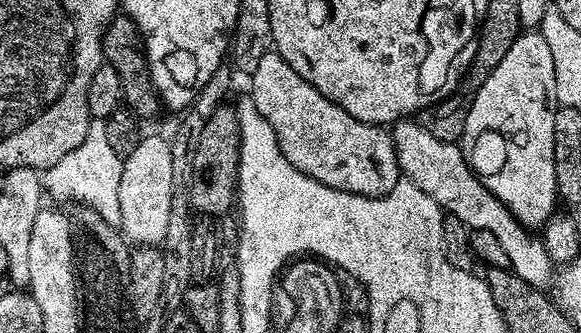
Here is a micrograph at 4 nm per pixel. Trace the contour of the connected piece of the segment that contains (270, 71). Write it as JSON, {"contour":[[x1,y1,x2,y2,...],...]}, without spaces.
{"contour":[[275,50,263,54,259,66,255,66,248,80,248,95,253,97,259,114,263,114,267,122,271,122,271,130,275,130,279,142,279,150,283,150,283,158,287,158,287,162,291,162,295,170,315,178,315,182,323,182,323,186,360,196,386,196,397,185,398,180,402,179,392,135,384,127,351,118,347,110,319,94,319,90,315,90,311,82,299,78,299,74,295,74,295,70,287,66,287,62]]}

